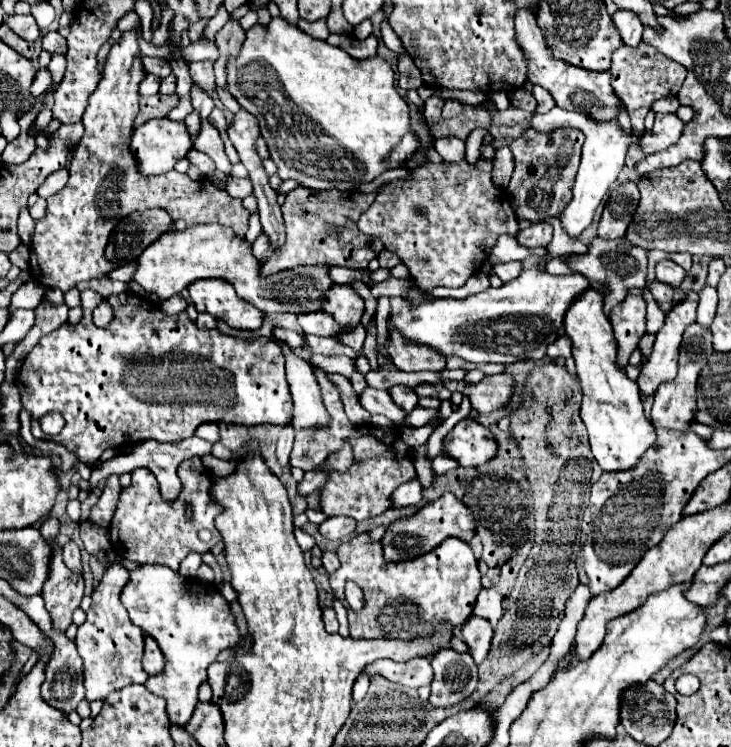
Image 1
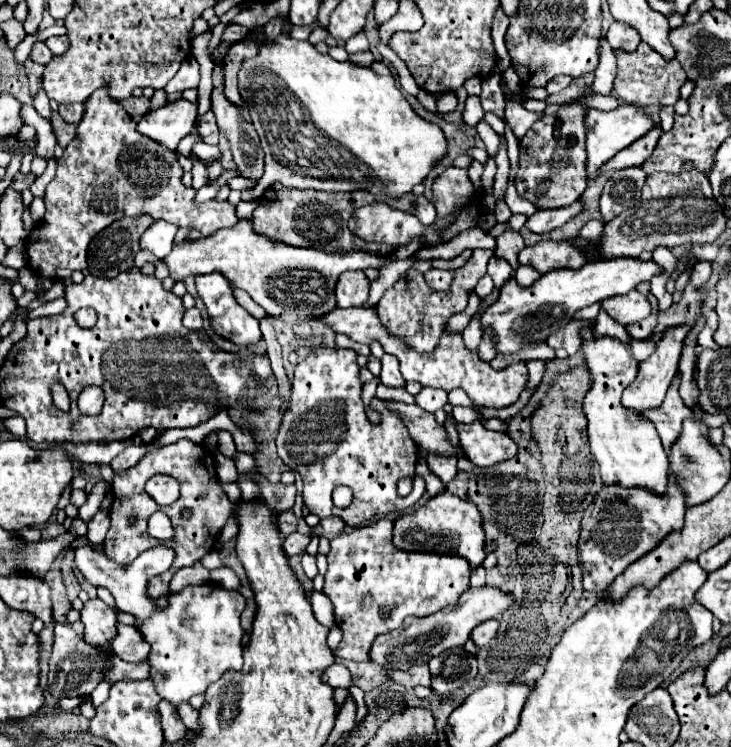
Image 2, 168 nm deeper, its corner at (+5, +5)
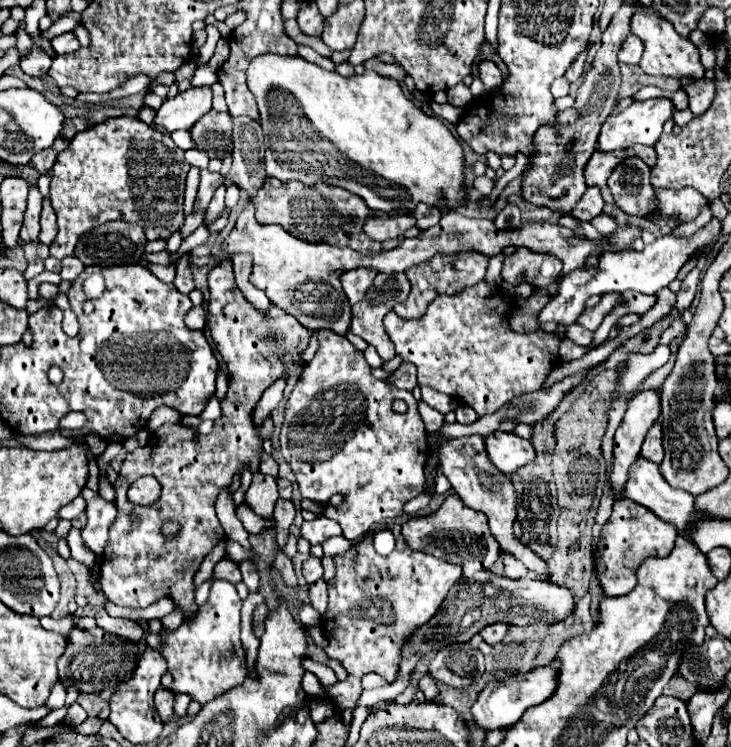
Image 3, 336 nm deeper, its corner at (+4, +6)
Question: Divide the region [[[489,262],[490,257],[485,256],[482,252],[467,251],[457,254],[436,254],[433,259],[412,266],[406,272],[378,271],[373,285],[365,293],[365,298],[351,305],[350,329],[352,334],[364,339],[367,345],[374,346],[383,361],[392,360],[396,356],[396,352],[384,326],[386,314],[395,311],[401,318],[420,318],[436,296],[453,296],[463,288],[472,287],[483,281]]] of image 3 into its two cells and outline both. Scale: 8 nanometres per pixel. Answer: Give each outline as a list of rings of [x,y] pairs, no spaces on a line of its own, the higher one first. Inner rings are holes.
[[[467,251],[457,254],[436,254],[431,260],[426,260],[417,266],[409,268],[405,275],[411,284],[409,297],[396,304],[393,311],[405,319],[417,319],[425,314],[427,307],[436,296],[453,296],[465,287],[472,287],[485,279],[490,257],[482,252]]]
[[[378,271],[374,279],[373,285],[369,287],[365,298],[351,305],[352,321],[350,321],[350,329],[352,334],[359,336],[367,342],[367,345],[374,346],[375,350],[383,361],[388,362],[396,356],[393,342],[389,339],[387,331],[384,326],[384,318],[386,314],[393,311],[396,304],[403,302],[409,297],[411,291],[411,284],[405,275],[405,272],[391,272]]]

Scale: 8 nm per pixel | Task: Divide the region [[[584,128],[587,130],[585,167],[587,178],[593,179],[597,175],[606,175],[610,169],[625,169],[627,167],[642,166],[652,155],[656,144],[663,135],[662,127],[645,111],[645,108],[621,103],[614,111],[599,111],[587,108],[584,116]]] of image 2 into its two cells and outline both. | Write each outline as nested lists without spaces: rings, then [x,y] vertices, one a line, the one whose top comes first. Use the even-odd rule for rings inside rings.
[[[621,103],[614,111],[599,111],[594,108],[587,108],[587,114],[584,116],[584,128],[587,130],[586,153],[587,161],[585,167],[587,178],[593,179],[600,175],[604,164],[612,160],[612,157],[619,151],[627,149],[628,145],[641,139],[655,126],[654,121],[645,111],[645,108],[635,107]]]
[[[656,124],[645,136],[628,145],[627,149],[616,153],[608,164],[603,165],[600,175],[604,176],[610,169],[625,169],[627,167],[642,166],[652,155],[656,144],[663,135],[662,127]]]

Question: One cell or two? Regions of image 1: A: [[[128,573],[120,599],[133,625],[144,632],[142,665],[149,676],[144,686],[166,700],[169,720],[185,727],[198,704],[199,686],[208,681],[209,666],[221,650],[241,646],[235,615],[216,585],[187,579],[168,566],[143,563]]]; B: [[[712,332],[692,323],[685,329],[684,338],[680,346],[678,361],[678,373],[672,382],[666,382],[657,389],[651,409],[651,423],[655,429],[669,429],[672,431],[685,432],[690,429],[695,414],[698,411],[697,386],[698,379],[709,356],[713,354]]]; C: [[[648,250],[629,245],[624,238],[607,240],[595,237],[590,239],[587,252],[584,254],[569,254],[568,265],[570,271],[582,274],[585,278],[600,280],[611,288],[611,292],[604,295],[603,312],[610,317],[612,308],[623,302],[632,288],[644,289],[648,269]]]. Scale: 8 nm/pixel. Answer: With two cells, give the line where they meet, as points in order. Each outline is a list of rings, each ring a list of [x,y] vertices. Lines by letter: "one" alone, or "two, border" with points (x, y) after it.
A: two, border (144, 635), (148, 634), (153, 639), (163, 654), (164, 659), (160, 670), (149, 676)
B: one
C: one

